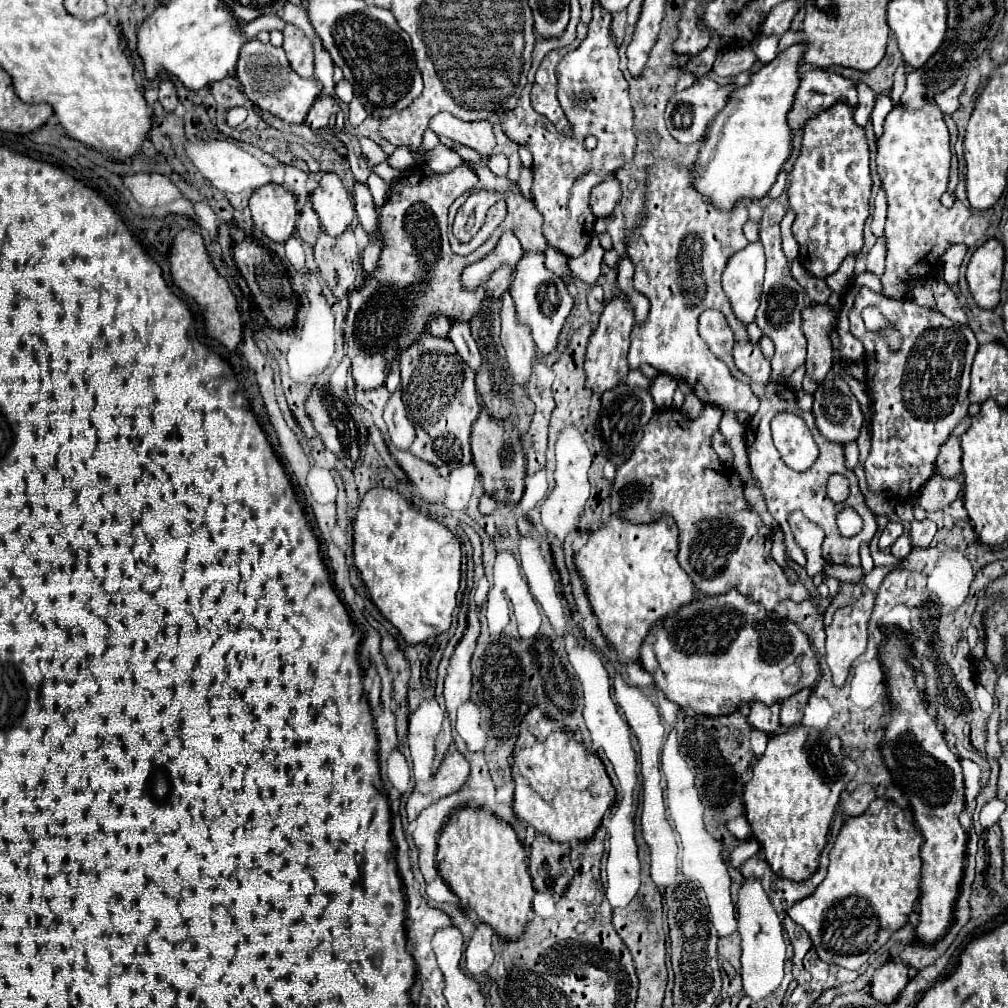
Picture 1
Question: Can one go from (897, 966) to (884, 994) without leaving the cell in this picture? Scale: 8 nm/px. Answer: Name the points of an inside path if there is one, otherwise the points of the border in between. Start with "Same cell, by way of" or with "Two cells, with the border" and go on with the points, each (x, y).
Same cell, by way of (897, 981)

